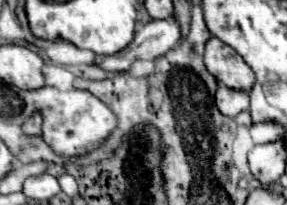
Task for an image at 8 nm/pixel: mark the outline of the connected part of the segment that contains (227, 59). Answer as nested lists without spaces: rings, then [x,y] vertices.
[[[212,36],[206,44],[204,62],[208,72],[232,90],[250,92],[256,82],[252,68],[242,60],[242,56],[216,36]]]

